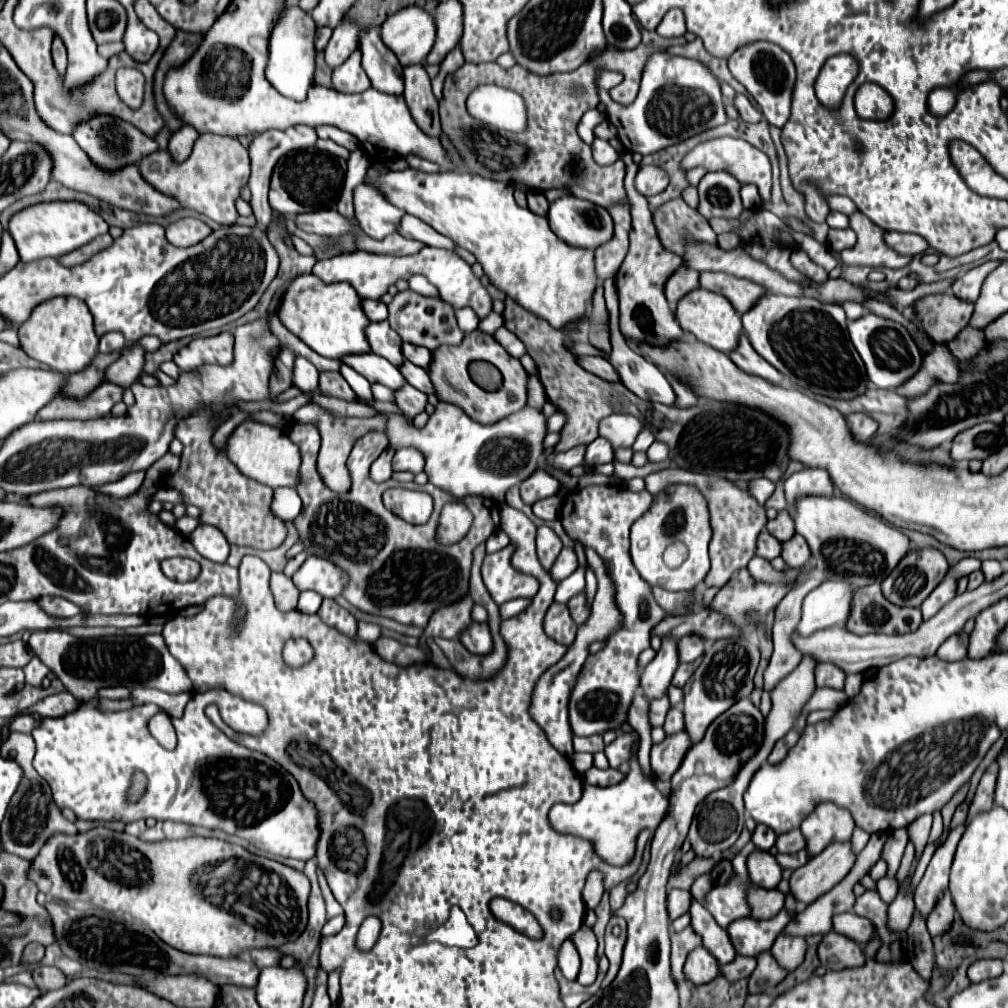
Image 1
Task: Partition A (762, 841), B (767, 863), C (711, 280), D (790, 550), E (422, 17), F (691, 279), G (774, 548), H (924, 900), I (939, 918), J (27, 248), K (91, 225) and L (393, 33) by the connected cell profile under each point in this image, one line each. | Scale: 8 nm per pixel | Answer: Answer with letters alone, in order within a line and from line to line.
A
B
C
D
E L
F
G
H
I
J K

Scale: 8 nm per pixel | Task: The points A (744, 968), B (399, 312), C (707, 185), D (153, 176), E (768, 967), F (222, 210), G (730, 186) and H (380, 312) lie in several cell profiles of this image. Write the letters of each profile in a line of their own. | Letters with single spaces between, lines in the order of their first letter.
A
B
C G
D F
E
H

